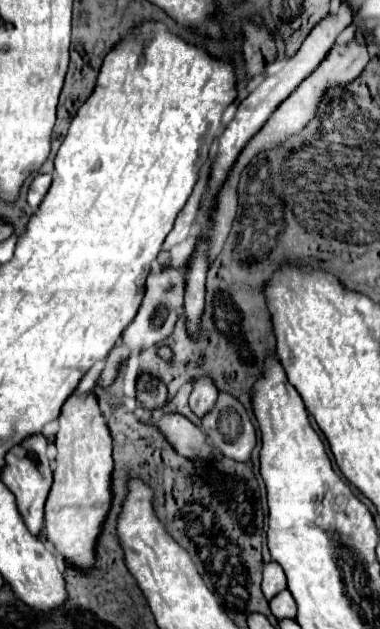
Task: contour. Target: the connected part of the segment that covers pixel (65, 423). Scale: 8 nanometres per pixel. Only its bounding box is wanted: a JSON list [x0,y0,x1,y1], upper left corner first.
[44,391,114,567]

